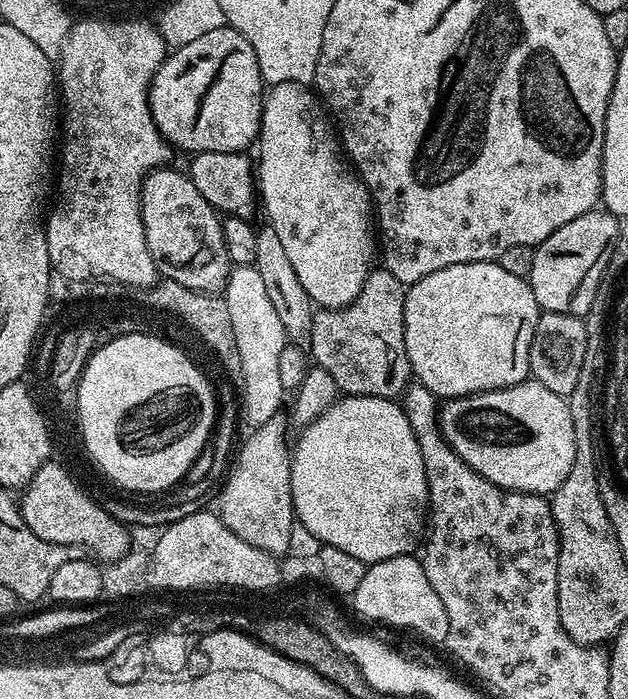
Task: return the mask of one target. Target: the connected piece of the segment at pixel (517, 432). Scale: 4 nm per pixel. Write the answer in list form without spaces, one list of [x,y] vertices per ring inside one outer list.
[[[529,378],[522,381],[521,384],[515,384],[509,388],[499,388],[489,392],[470,394],[469,396],[453,396],[443,401],[438,415],[440,417],[441,432],[458,456],[482,478],[494,482],[494,486],[505,488],[507,492],[532,492],[536,496],[551,494],[555,492],[558,486],[562,486],[562,482],[566,482],[566,474],[570,474],[570,466],[574,466],[574,454],[576,453],[574,422],[570,418],[568,401],[565,397],[554,394],[554,390],[546,390],[546,386],[542,386],[537,380]]]

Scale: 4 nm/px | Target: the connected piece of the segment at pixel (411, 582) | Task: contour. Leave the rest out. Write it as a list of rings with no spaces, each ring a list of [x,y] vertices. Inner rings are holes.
[[[412,554],[369,565],[358,590],[352,593],[350,603],[356,607],[358,615],[368,620],[393,624],[396,628],[409,628],[428,640],[443,642],[448,633],[446,606],[442,606],[442,598],[438,598],[434,586],[430,586],[426,579],[423,563]]]

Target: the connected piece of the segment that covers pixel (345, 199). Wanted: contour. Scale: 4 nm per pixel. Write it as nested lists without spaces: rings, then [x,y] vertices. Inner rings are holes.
[[[282,82],[273,84],[267,89],[264,97],[264,109],[260,115],[260,135],[258,137],[258,149],[260,148],[260,160],[258,156],[258,192],[262,197],[262,210],[268,214],[267,223],[278,234],[278,239],[282,241],[282,246],[286,250],[286,255],[290,258],[294,270],[298,273],[298,279],[302,281],[302,286],[306,294],[310,294],[313,305],[320,308],[345,308],[362,290],[369,272],[373,271],[372,255],[378,252],[378,236],[374,231],[374,205],[372,195],[369,194],[367,186],[360,178],[360,173],[350,163],[339,139],[337,129],[326,111],[325,105],[318,99],[317,93],[307,84],[298,82]]]

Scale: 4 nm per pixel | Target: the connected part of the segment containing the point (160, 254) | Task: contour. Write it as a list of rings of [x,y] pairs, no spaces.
[[[157,166],[148,173],[144,185],[140,187],[140,213],[148,253],[156,264],[161,277],[181,283],[190,290],[207,293],[219,293],[228,283],[228,273],[234,265],[226,254],[224,226],[221,213],[198,194],[198,186],[183,171],[175,172],[172,166]]]

